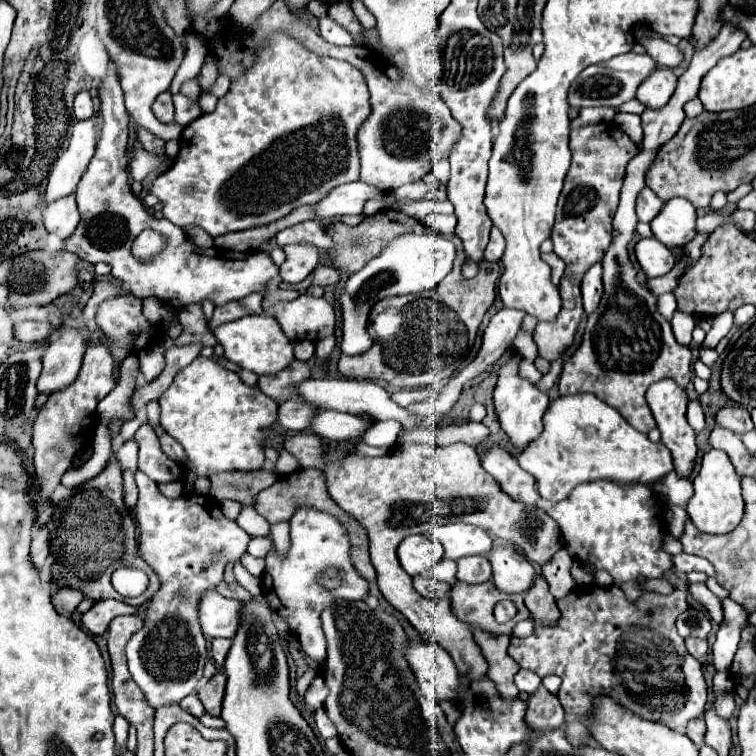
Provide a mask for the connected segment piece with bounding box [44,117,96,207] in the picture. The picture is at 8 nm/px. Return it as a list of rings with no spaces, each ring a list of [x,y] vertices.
[[[94,117],[76,121],[70,137],[68,149],[62,153],[62,157],[56,161],[46,193],[44,193],[44,207],[48,207],[52,201],[72,195],[94,155]]]

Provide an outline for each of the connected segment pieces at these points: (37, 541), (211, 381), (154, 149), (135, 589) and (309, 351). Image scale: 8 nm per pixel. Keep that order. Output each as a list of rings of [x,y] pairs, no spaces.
[[[44,526],[42,529],[40,528],[32,533],[30,560],[34,565],[39,565],[40,576],[43,582],[50,581],[51,566],[53,563],[55,563],[56,556],[54,551],[52,551],[52,544],[50,542],[50,531],[48,527]]]
[[[196,357],[196,361],[192,361],[178,373],[178,377],[158,399],[158,403],[160,425],[184,447],[190,467],[200,477],[210,477],[222,471],[258,471],[264,465],[264,439],[268,437],[268,431],[276,421],[278,405],[274,405],[274,399],[264,395],[260,389],[244,385],[236,373],[220,367],[214,359]]]
[[[138,127],[138,139],[145,150],[151,153],[161,154],[164,151],[164,141],[146,131],[144,127]]]
[[[121,567],[112,574],[114,589],[124,597],[135,597],[142,594],[148,586],[147,575],[134,567]]]
[[[304,339],[297,341],[294,345],[294,357],[300,361],[309,361],[315,351],[315,343]]]

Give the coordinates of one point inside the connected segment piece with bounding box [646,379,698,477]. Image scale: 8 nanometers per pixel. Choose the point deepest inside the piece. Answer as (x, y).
(667, 401)

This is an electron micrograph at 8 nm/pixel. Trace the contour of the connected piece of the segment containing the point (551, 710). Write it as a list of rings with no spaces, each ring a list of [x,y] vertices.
[[[544,685],[530,695],[526,717],[528,725],[536,729],[536,733],[544,733],[544,729],[556,729],[564,725],[564,709],[556,695],[552,695]]]

